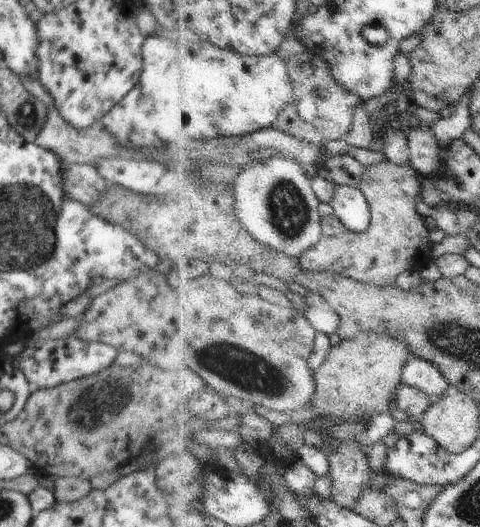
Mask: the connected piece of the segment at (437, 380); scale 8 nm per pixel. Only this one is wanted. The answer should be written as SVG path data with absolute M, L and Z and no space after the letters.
M412 356L405 366L403 385L416 386L436 399L453 388L448 378L432 361L418 356Z

